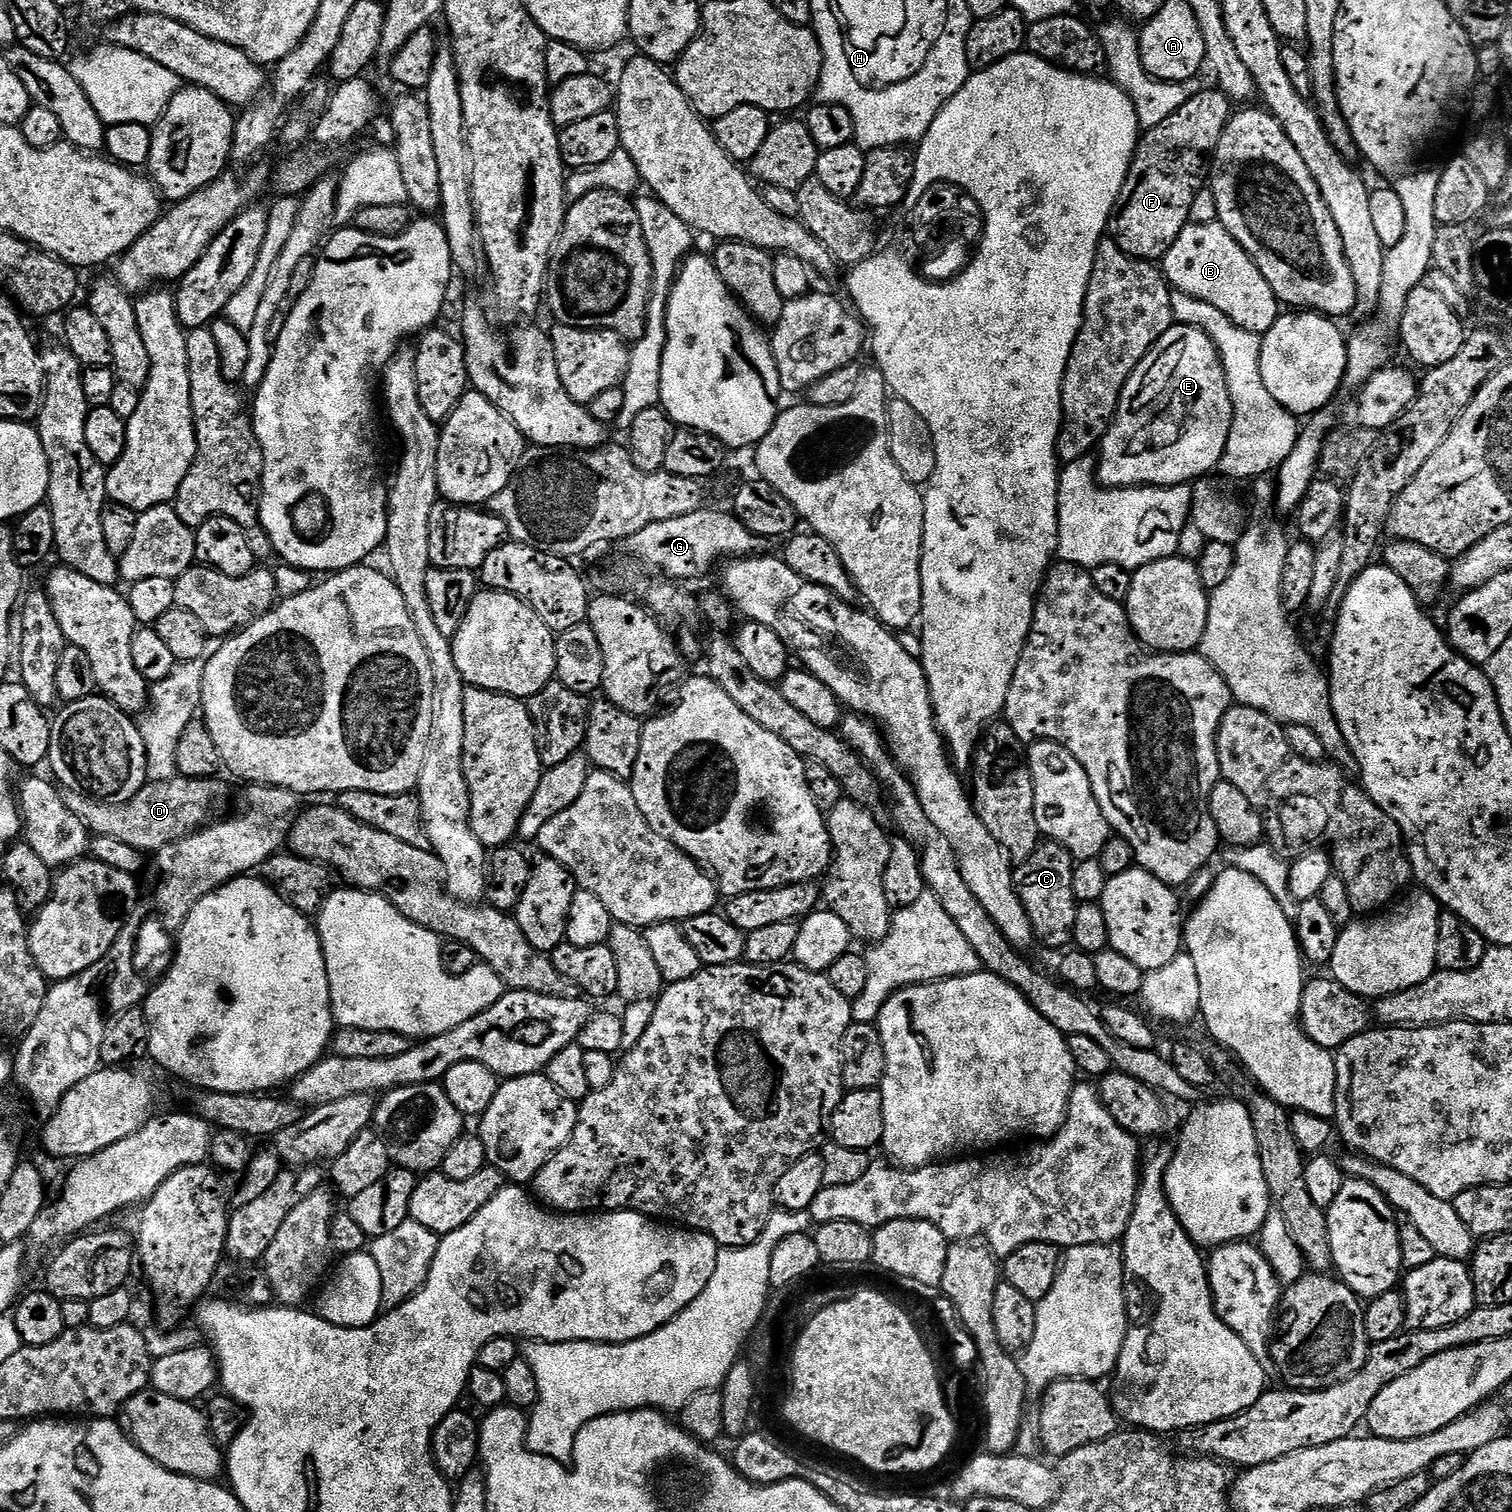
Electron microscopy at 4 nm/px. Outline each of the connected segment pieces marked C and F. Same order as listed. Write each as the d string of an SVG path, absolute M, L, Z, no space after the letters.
M1045 841L1024 863L1013 869L1012 880L1016 892L1026 907L1030 918L1033 935L1042 938L1050 948L1065 949L1071 945L1075 915L1078 902L1073 894L1073 870L1075 868L1072 856L1060 844Z
M1202 90L1194 98L1190 98L1186 106L1175 110L1164 122L1141 135L1140 143L1136 145L1136 152L1132 156L1132 164L1128 167L1128 177L1108 221L1110 239L1127 256L1149 262L1163 261L1170 246L1174 246L1178 234L1182 234L1184 227L1191 221L1190 206L1194 206L1194 198L1205 187L1212 154L1222 138L1222 130L1233 115L1233 101L1229 100L1225 92Z

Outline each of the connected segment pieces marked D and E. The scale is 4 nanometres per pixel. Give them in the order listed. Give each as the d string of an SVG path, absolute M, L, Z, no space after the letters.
M177 775L175 780L149 782L134 798L124 804L106 804L82 792L65 791L64 804L70 806L88 828L89 833L118 838L145 854L156 854L164 844L199 831L228 804L228 788L220 778L189 778Z
M1173 323L1162 338L1158 338L1156 345L1142 358L1142 362L1134 370L1134 374L1126 382L1120 395L1120 405L1116 408L1116 415L1108 425L1108 432L1101 438L1098 445L1098 480L1106 488L1172 488L1175 484L1191 485L1200 477L1207 477L1219 465L1224 447L1228 441L1228 431L1232 429L1232 400L1228 397L1228 387L1224 377L1224 368L1220 365L1220 356L1216 352L1214 342L1200 328L1192 324Z

